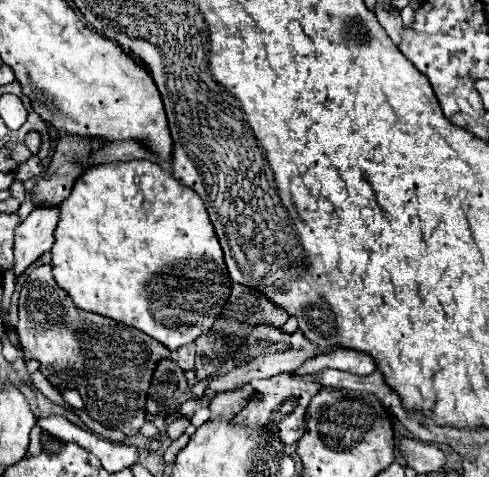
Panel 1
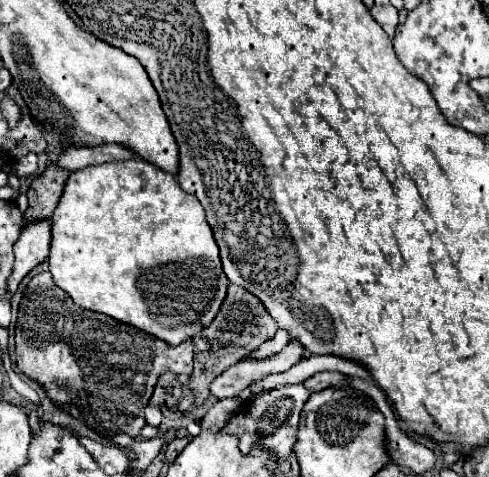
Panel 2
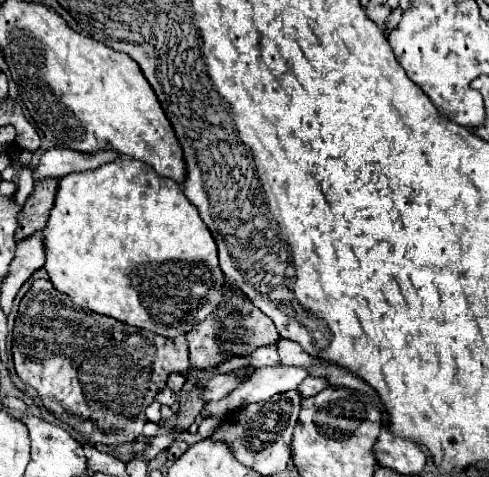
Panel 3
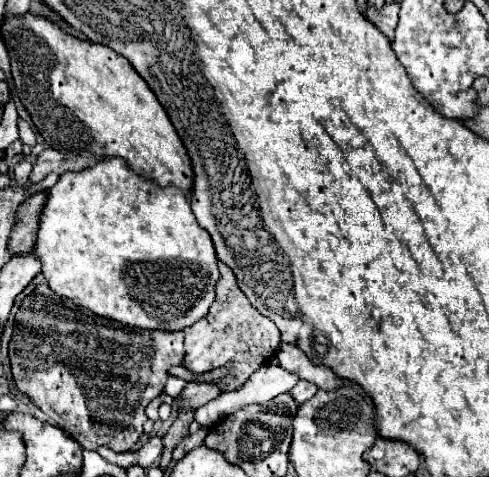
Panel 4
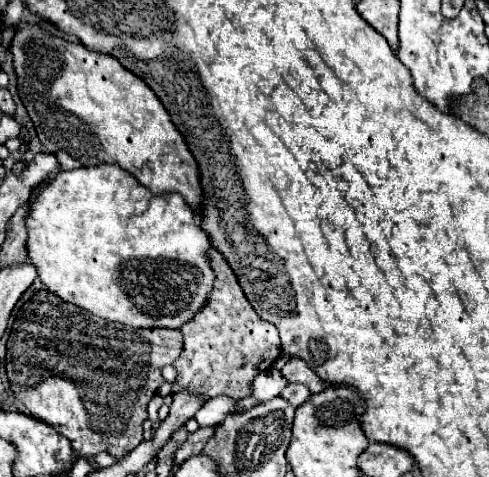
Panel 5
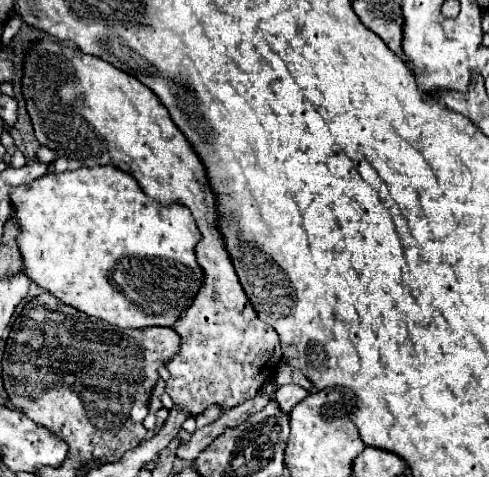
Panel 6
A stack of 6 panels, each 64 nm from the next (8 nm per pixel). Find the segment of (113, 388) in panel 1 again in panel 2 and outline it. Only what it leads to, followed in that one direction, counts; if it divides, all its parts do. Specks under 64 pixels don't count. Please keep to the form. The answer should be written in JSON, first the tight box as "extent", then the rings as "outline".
{"extent":[16,272,192,438],"outline":[[[48,272],[34,276],[22,296],[18,322],[16,322],[16,366],[18,370],[38,382],[44,390],[56,382],[62,388],[74,392],[74,404],[82,410],[84,422],[102,436],[128,434],[136,438],[146,426],[144,408],[150,402],[154,386],[164,372],[192,374],[192,342],[184,340],[178,346],[168,346],[164,340],[126,326],[110,316],[84,310],[72,302],[72,298],[60,290]]]}

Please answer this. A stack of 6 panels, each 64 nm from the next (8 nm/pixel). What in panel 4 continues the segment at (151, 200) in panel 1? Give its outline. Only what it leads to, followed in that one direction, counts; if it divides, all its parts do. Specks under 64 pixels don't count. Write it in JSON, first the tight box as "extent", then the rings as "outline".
{"extent":[34,158,220,332],"outline":[[[106,158],[100,160],[96,166],[84,168],[80,172],[64,172],[58,182],[46,190],[46,202],[44,208],[40,212],[38,218],[38,234],[36,234],[36,242],[34,242],[34,256],[42,262],[42,276],[46,278],[48,286],[58,294],[64,296],[68,300],[72,300],[76,306],[84,306],[90,312],[94,312],[96,316],[102,318],[110,318],[116,320],[124,326],[130,328],[146,328],[146,330],[170,330],[170,332],[178,332],[186,326],[192,326],[194,322],[198,322],[200,318],[204,318],[208,314],[208,308],[214,302],[214,284],[220,278],[218,272],[218,258],[214,254],[214,244],[208,236],[208,232],[204,232],[196,218],[194,212],[186,200],[186,194],[174,186],[156,186],[144,178],[140,178],[138,174],[134,174],[124,160],[118,158]]]}

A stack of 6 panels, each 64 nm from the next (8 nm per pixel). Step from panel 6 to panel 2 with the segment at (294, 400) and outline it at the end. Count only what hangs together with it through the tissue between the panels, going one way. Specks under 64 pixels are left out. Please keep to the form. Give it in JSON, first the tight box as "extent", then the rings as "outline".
{"extent":[304,372,346,392],"outline":[[[318,372],[316,376],[308,378],[304,382],[304,386],[310,390],[310,392],[320,392],[328,386],[346,386],[346,376],[340,374],[340,372]]]}

